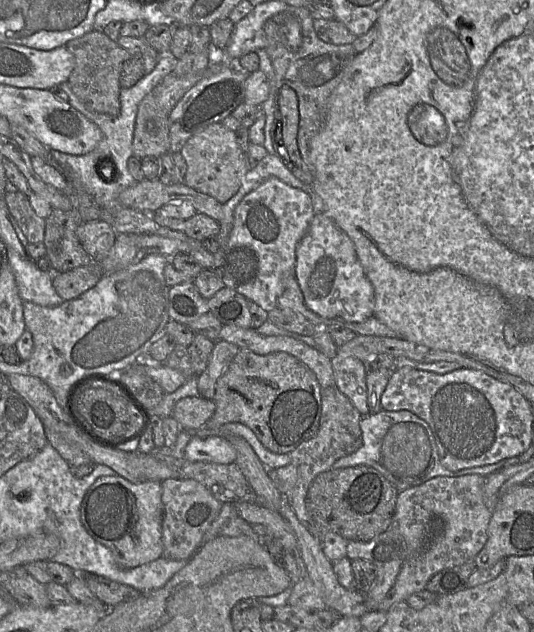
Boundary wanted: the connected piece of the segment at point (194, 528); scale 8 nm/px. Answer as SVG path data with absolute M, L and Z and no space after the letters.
M167 479L162 485L162 543L161 557L190 559L203 543L205 532L218 517L222 503L201 483L192 479Z

